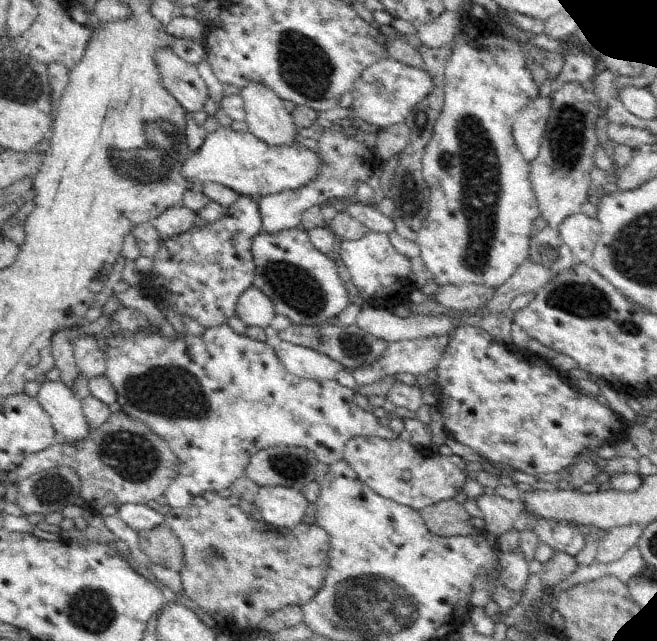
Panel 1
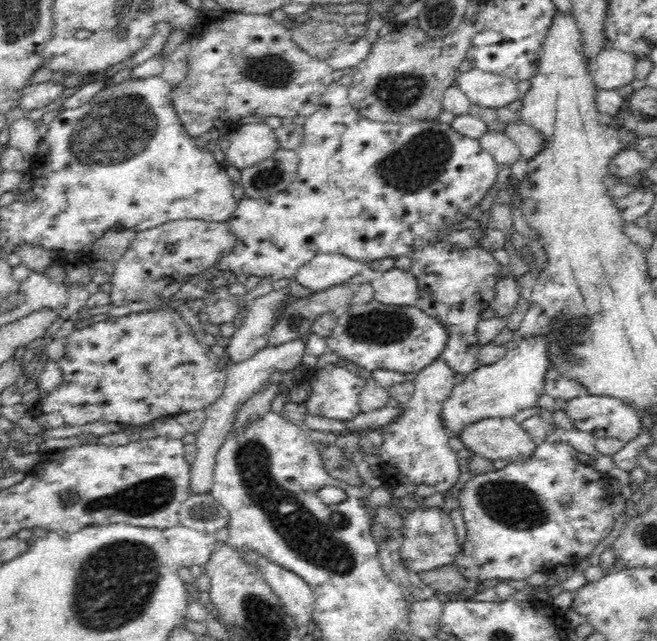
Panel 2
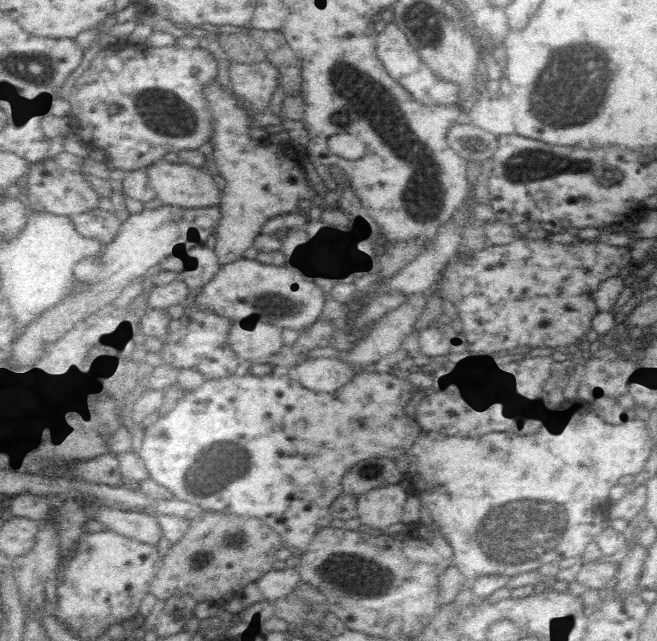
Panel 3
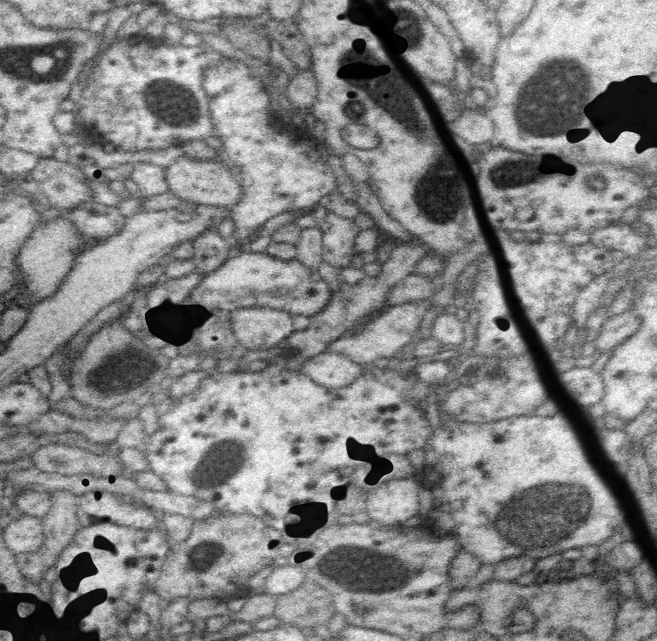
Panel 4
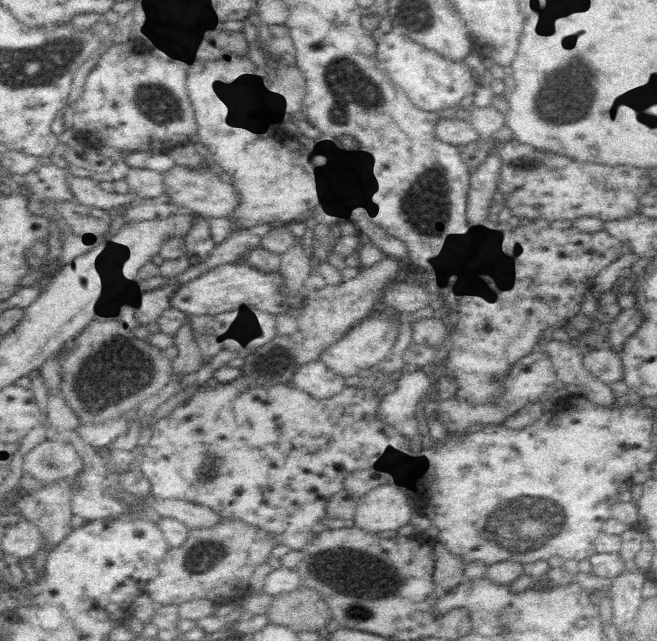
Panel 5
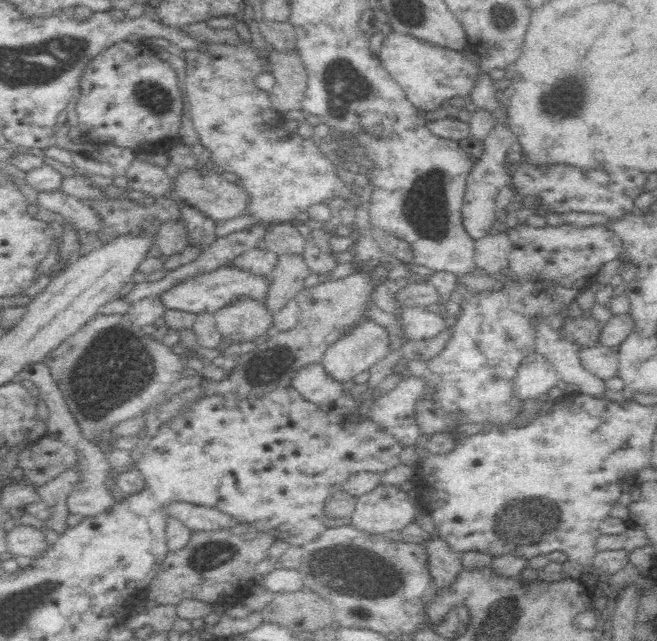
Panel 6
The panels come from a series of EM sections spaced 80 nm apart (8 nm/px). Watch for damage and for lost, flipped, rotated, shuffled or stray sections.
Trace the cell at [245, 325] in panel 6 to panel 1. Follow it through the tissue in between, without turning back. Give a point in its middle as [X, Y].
[254, 308]

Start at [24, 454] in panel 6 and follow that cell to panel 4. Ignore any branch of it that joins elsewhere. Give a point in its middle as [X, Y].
[60, 459]

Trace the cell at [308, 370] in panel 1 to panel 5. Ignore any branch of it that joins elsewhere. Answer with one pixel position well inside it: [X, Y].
[320, 382]

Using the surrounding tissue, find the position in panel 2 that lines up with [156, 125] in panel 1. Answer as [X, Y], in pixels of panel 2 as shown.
[585, 364]

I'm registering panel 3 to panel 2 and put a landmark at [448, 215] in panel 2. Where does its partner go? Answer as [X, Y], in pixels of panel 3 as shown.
[197, 411]

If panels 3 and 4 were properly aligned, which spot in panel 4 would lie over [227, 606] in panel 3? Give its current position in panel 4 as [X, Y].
[231, 604]

